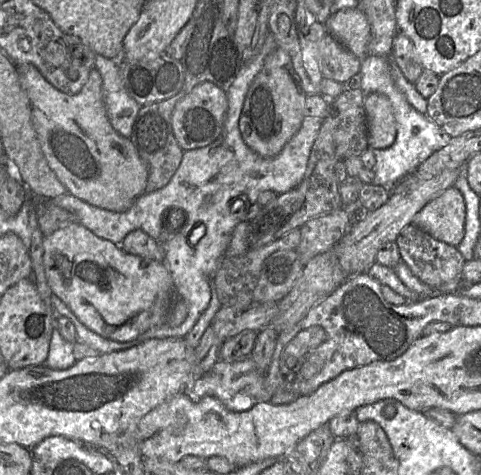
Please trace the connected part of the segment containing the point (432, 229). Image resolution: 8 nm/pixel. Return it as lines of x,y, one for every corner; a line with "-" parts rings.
451,186
416,213
412,224
438,240
458,246
465,235
465,220
465,199
455,186

